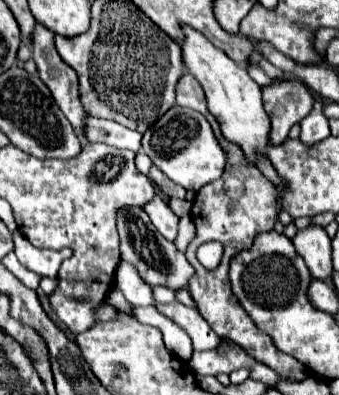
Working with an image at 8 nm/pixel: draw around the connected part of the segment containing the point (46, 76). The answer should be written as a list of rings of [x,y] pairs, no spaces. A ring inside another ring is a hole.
[[[36,24],[36,30],[32,34],[32,58],[38,66],[40,80],[50,88],[56,104],[74,126],[76,136],[82,140],[84,108],[78,98],[76,72],[58,56],[54,46],[54,34],[42,24]]]

